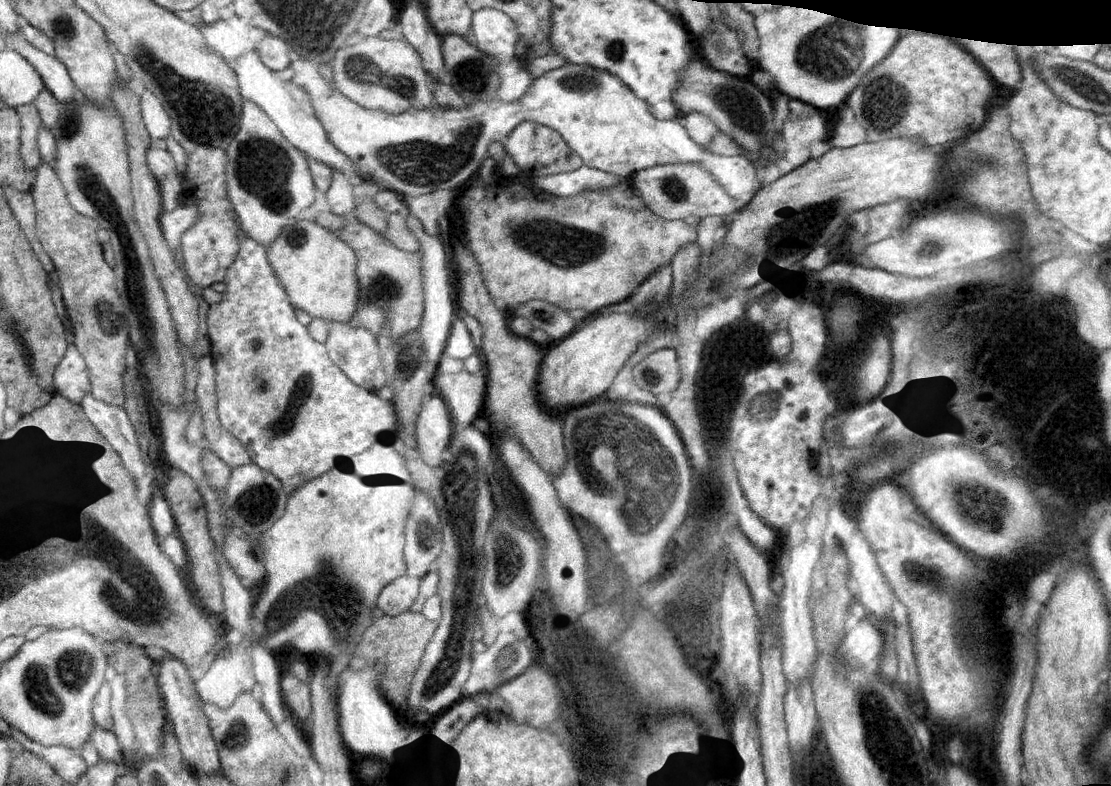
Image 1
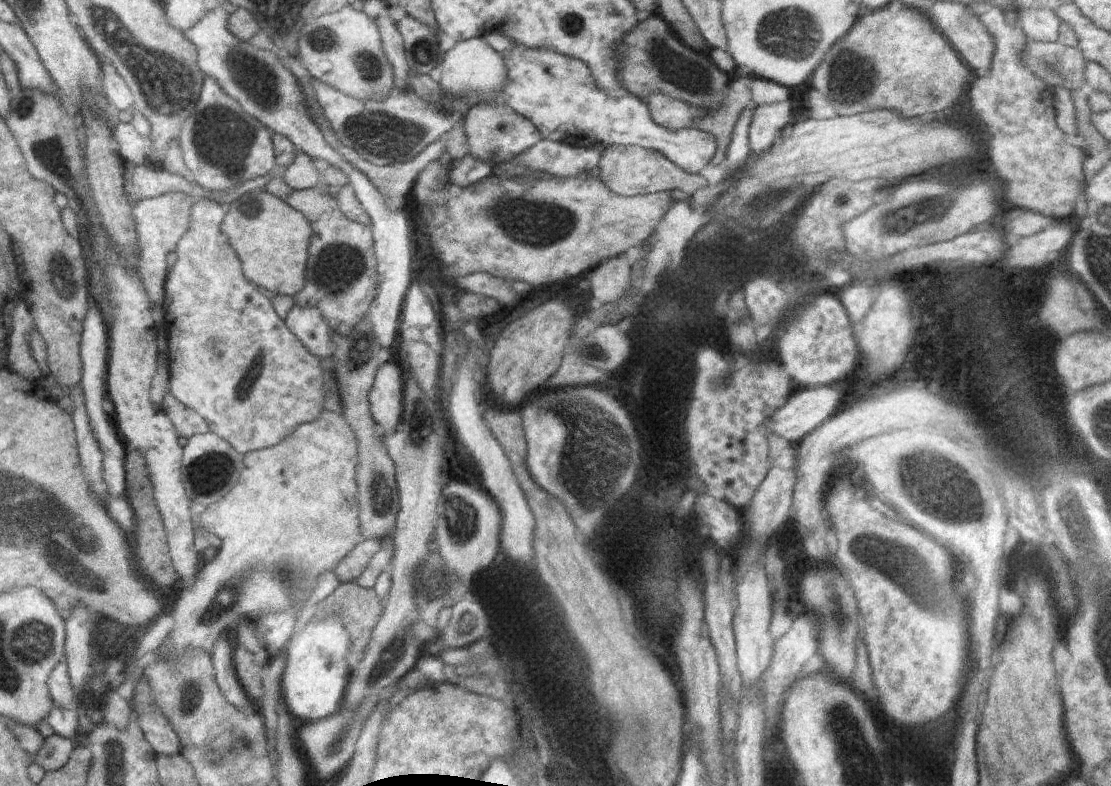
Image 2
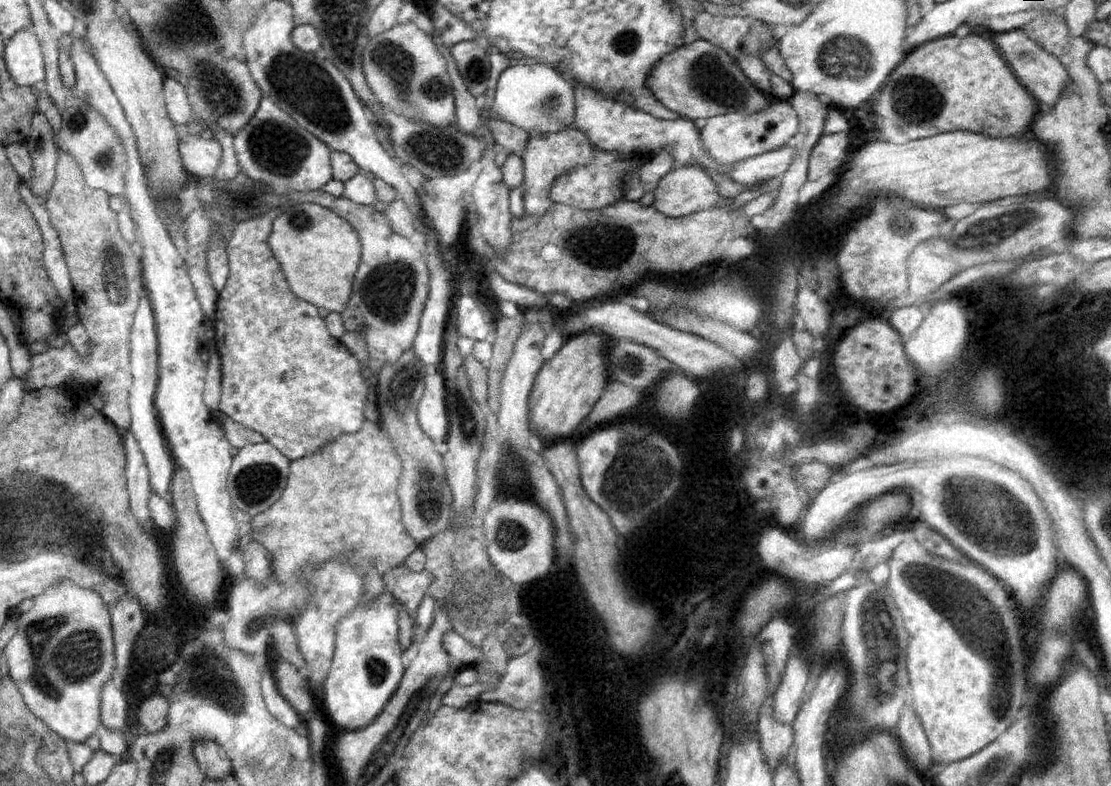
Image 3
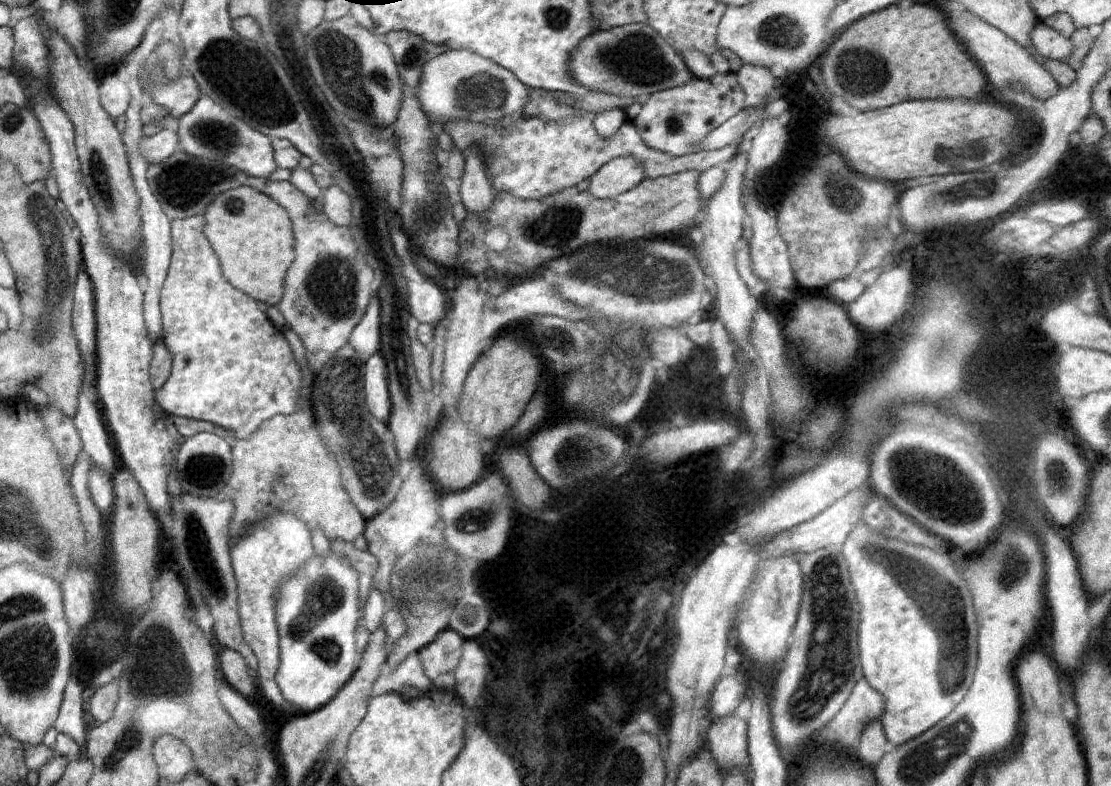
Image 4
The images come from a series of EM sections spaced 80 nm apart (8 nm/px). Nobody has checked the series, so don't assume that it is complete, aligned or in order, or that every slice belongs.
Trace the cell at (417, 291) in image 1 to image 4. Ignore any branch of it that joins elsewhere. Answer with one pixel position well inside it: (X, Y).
(326, 291)

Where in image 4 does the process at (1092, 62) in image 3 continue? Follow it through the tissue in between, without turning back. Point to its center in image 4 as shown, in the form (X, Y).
(1049, 44)

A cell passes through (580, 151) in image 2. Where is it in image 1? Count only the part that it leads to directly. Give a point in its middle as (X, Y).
(567, 184)

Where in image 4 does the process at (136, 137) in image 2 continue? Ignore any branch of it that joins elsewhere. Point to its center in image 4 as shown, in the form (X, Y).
(155, 149)

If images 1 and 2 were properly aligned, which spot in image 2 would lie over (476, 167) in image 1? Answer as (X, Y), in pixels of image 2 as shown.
(438, 140)

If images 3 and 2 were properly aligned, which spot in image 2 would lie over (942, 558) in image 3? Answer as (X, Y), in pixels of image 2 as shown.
(893, 531)

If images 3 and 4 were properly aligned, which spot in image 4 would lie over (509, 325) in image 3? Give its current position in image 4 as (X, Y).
(454, 308)

